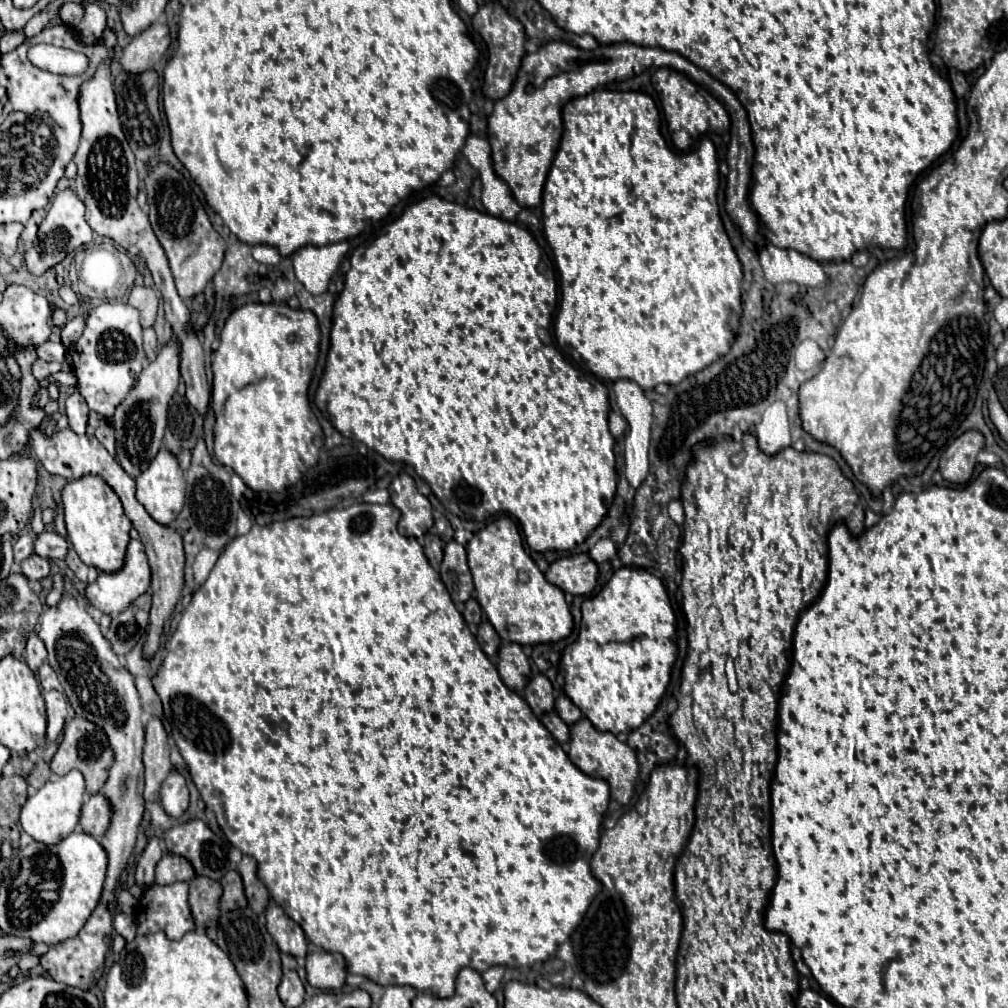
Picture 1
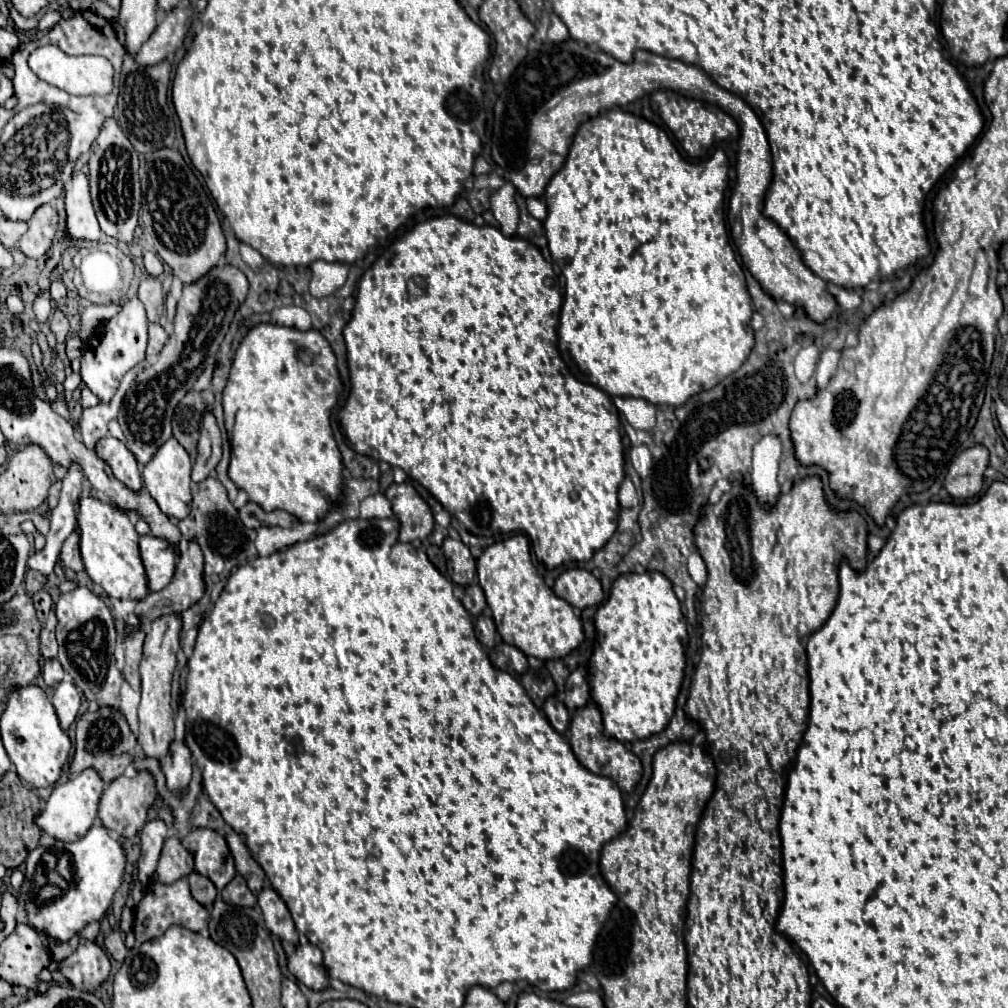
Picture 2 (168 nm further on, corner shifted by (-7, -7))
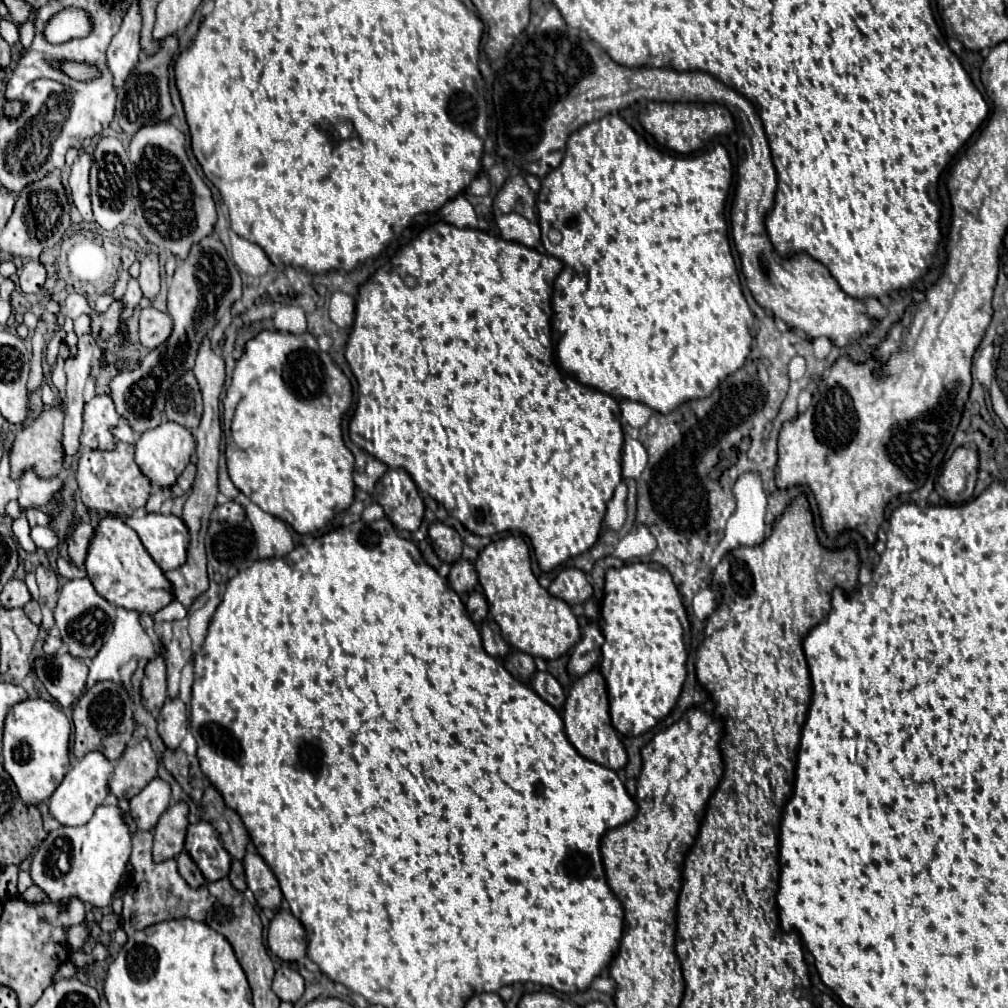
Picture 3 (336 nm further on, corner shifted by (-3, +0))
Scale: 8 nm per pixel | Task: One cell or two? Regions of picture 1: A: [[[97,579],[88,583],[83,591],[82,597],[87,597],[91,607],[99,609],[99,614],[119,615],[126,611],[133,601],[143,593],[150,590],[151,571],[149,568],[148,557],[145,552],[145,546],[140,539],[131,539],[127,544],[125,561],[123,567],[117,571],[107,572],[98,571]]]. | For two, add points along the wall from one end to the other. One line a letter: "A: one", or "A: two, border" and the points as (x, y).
A: one

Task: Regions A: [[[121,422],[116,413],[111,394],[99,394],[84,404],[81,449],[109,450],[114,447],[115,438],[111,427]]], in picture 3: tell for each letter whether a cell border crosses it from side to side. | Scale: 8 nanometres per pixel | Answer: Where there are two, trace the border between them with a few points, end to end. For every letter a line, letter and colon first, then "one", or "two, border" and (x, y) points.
A: one

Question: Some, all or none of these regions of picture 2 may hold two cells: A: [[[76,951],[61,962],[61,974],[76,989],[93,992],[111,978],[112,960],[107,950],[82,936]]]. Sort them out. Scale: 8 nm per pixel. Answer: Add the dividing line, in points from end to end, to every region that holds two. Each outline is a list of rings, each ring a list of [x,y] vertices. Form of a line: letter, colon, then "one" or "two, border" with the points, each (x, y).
A: one

